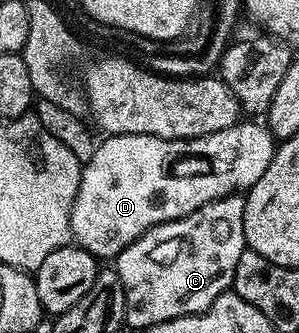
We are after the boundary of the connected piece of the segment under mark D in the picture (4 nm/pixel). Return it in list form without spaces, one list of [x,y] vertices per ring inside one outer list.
[[[241,119],[237,124],[227,127],[223,131],[215,131],[211,135],[203,135],[195,139],[183,139],[182,141],[172,141],[171,139],[159,139],[155,135],[135,135],[134,133],[115,133],[104,138],[105,142],[98,144],[91,156],[91,161],[82,164],[81,182],[79,183],[79,191],[75,195],[75,203],[71,207],[71,227],[69,232],[72,240],[81,248],[88,251],[90,255],[98,259],[116,259],[128,245],[135,243],[135,239],[139,239],[151,227],[155,227],[159,223],[167,223],[179,219],[183,215],[191,215],[191,211],[195,211],[199,207],[203,207],[207,203],[211,203],[215,199],[223,199],[224,197],[232,197],[234,195],[244,194],[259,179],[259,175],[263,175],[263,171],[267,171],[267,167],[271,163],[275,152],[275,138],[264,124],[256,125],[256,120]]]

